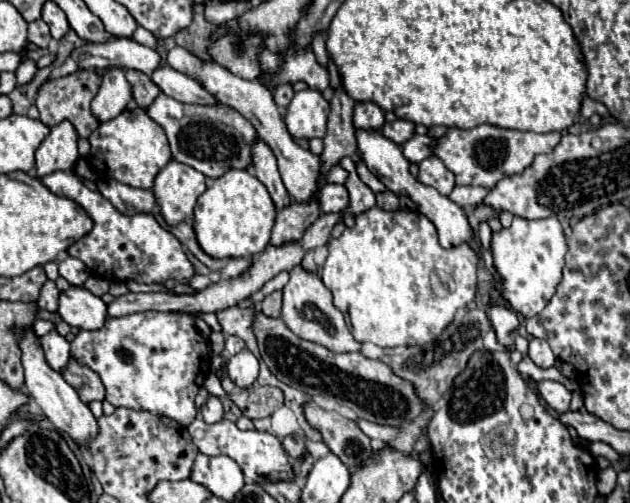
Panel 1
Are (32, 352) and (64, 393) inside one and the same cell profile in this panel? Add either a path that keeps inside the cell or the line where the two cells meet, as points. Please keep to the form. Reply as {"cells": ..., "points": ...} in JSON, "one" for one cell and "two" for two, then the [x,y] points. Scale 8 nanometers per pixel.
{"cells":"one","points":[[50,373],[64,391]]}

